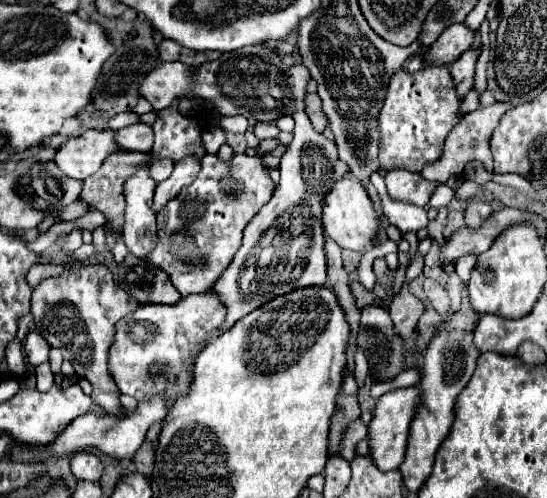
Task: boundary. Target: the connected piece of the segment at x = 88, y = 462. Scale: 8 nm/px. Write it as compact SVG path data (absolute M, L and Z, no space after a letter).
M74 453L70 459L70 471L76 481L98 481L102 475L102 461L92 453Z

